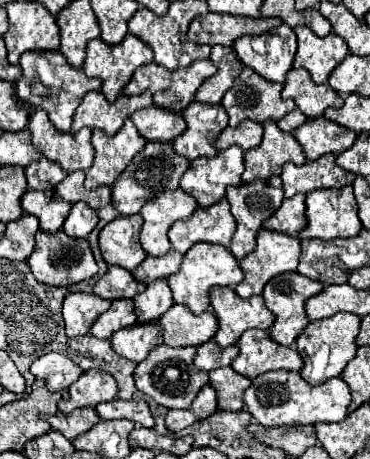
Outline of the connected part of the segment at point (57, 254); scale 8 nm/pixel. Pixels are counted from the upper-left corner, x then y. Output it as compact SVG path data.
M38 231L36 233L36 249L28 259L28 265L38 281L52 285L52 287L68 287L68 285L92 279L98 273L98 265L94 261L90 243L86 239L68 237L64 231L58 231L58 233Z

